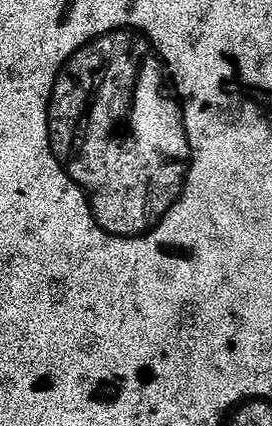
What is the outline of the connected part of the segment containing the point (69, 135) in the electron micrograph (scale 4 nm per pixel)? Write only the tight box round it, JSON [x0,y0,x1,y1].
[45,24,197,240]

